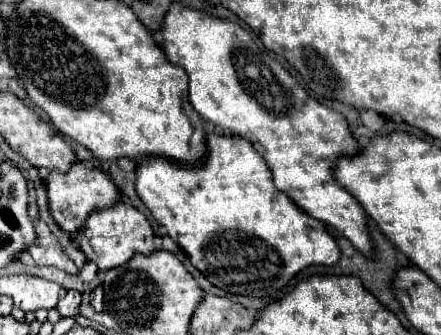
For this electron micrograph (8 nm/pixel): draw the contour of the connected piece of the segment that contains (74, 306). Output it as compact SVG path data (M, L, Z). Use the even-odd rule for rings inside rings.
M75 290L65 292L65 296L59 300L57 310L61 316L77 316L79 314L79 304L81 304L81 294Z

